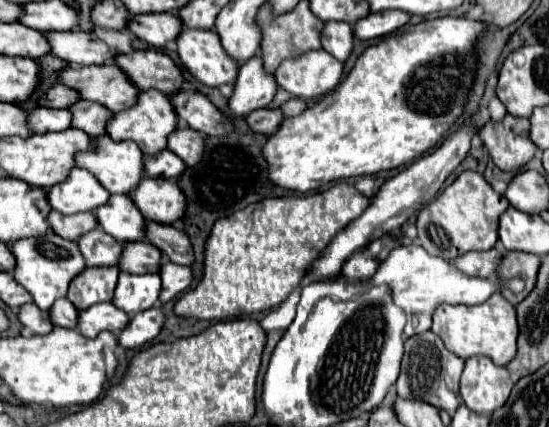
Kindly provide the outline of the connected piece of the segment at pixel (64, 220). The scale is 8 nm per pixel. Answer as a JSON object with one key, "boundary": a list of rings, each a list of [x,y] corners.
{"boundary":[[[50,212],[48,220],[52,230],[66,240],[78,240],[78,236],[84,236],[98,226],[98,220],[94,220],[92,212],[82,212],[78,216],[62,216],[60,212]]]}

